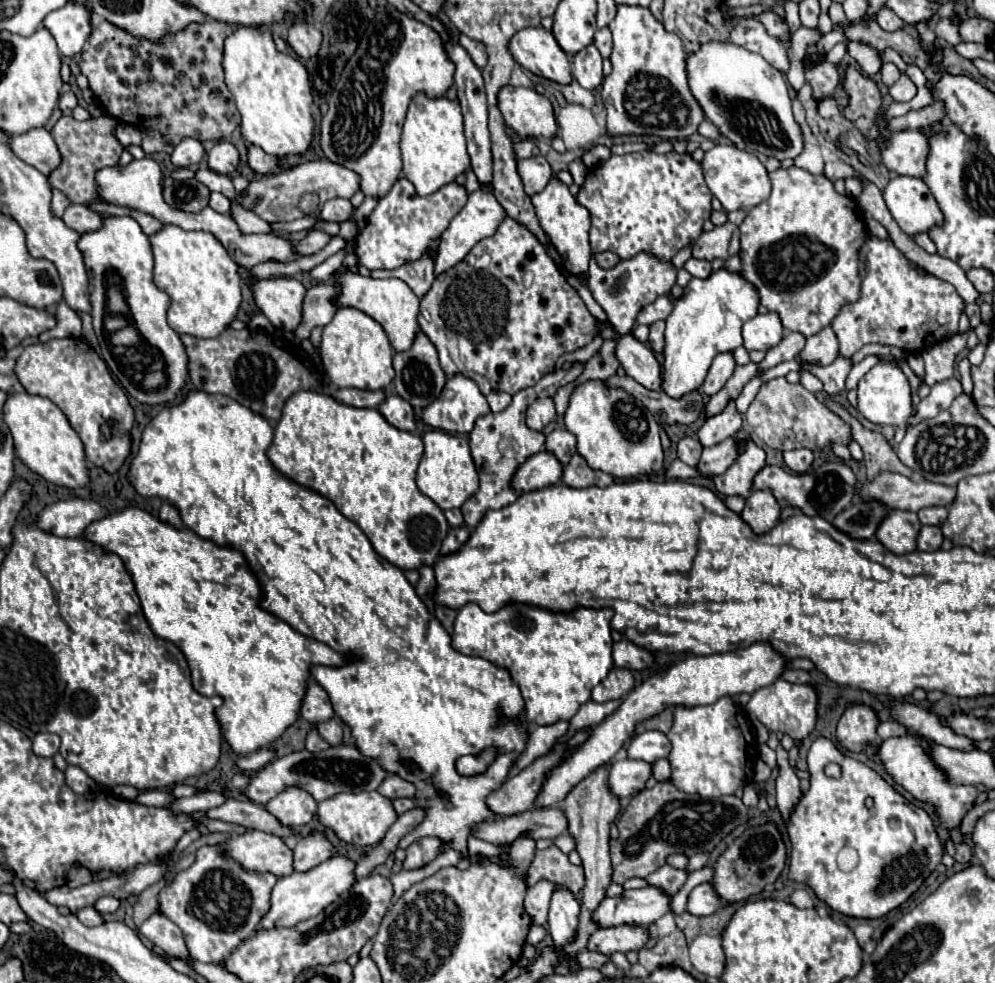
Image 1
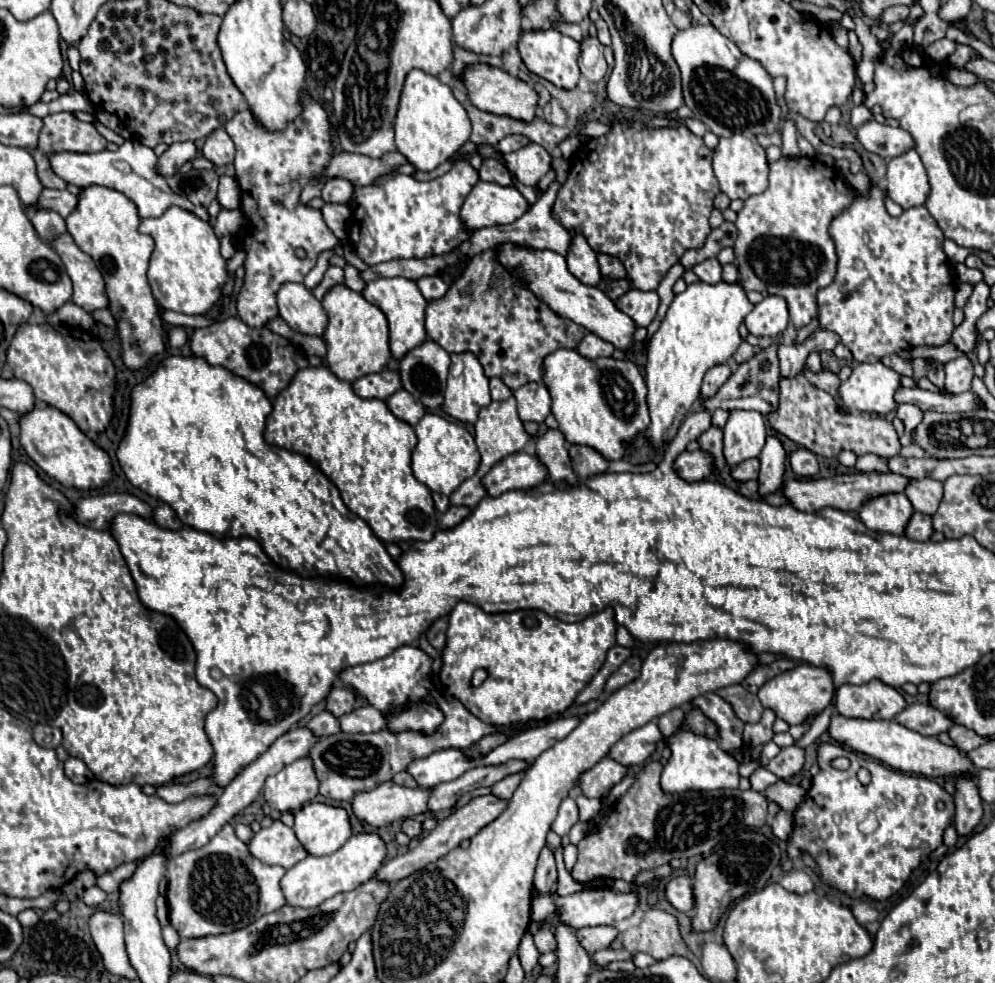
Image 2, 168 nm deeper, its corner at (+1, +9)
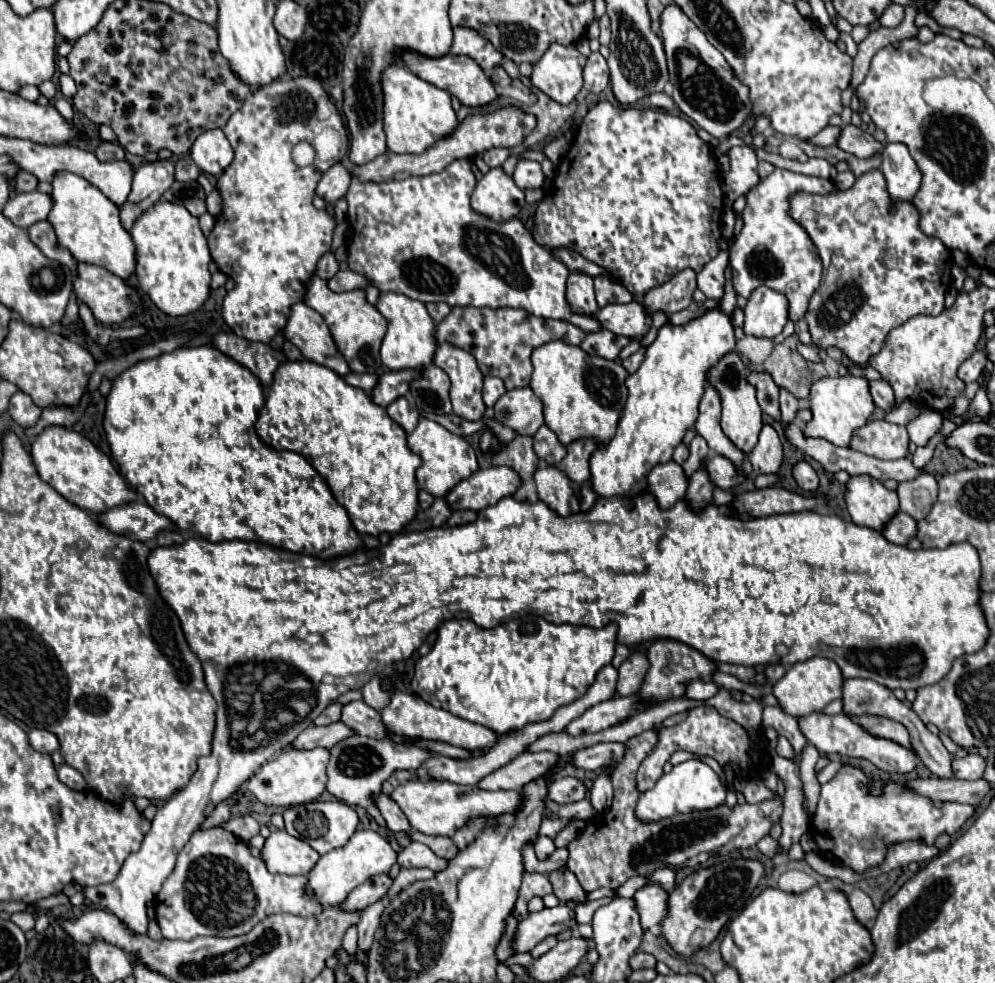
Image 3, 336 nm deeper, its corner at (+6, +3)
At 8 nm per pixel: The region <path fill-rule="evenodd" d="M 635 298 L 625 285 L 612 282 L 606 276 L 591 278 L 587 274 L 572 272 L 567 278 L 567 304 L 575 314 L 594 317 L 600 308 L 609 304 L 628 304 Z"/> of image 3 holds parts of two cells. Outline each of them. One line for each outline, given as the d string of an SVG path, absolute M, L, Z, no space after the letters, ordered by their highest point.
M569 273L566 282L566 299L571 312L575 314L594 317L600 310L594 291L594 278L587 274Z
M606 276L594 278L594 291L600 308L609 304L628 304L636 298L622 283L612 282Z

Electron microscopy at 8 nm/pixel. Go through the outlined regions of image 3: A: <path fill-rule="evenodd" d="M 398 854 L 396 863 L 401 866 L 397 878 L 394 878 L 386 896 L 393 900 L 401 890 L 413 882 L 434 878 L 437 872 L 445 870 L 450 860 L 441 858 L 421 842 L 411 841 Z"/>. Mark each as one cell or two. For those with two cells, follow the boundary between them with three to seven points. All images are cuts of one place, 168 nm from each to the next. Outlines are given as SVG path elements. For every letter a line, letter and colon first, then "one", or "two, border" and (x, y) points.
A: two, border (401, 868), (430, 867), (436, 872)

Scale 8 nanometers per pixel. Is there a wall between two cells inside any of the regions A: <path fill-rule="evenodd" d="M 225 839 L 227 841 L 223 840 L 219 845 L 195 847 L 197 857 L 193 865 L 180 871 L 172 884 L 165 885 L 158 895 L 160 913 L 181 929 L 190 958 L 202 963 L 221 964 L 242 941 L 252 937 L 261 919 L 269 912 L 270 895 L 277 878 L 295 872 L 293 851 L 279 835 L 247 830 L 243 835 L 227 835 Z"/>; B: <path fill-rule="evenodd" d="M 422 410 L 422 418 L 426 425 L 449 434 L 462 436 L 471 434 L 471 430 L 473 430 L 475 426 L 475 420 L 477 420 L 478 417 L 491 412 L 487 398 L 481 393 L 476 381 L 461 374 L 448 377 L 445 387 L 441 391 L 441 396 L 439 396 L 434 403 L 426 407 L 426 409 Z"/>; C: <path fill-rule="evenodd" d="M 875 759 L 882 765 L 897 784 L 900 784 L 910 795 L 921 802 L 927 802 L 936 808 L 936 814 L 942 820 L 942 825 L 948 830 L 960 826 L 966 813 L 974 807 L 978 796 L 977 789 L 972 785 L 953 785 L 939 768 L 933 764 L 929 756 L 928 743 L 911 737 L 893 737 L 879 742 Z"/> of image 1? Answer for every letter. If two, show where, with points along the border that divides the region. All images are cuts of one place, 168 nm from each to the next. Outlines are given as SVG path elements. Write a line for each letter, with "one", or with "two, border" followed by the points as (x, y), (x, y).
A: two, border (222, 841), (225, 850), (243, 867), (248, 870), (272, 872), (277, 877)
B: one
C: one

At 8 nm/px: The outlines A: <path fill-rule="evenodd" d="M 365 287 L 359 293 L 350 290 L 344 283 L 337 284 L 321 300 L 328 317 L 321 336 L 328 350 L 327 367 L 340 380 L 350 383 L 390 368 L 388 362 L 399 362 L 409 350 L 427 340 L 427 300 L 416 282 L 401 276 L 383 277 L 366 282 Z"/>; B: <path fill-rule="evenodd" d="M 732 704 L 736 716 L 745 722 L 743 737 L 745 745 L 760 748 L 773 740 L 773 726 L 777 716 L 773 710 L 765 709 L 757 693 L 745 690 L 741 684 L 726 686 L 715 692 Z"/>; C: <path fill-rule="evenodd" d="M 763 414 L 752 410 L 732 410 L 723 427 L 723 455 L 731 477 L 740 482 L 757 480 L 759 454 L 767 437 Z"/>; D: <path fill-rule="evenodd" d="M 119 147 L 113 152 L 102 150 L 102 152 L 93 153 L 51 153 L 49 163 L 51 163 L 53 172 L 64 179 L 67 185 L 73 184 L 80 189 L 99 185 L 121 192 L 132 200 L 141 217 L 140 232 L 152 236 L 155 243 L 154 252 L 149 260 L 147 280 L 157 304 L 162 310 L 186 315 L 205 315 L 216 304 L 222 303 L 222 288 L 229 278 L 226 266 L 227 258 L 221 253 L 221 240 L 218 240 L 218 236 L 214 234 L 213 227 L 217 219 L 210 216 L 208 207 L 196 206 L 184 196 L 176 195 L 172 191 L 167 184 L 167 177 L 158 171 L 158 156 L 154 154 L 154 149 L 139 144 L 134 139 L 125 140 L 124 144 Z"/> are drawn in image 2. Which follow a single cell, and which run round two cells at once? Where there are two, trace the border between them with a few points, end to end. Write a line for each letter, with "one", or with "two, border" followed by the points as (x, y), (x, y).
A: two, border (361, 293), (386, 318), (389, 349), (393, 359)
B: two, border (765, 709), (756, 722), (745, 723)
C: two, border (758, 457), (744, 459), (731, 469)
D: two, border (141, 219), (143, 217), (160, 215), (170, 205), (177, 205), (200, 217), (212, 227)

